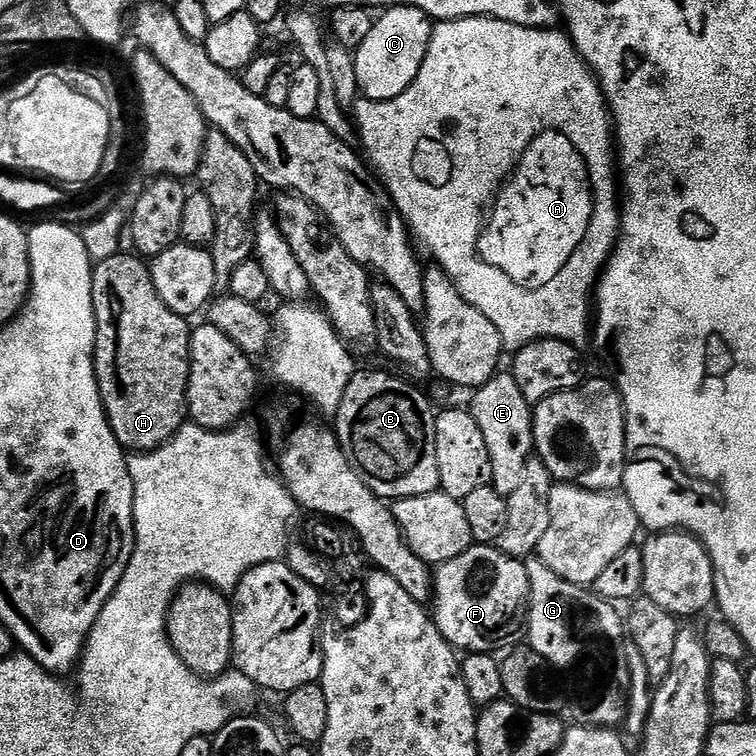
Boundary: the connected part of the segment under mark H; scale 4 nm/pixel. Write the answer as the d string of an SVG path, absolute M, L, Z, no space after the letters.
M117 252L93 267L92 301L96 315L96 381L104 412L125 450L136 454L152 452L186 423L192 328L185 317L174 314L158 298L158 290L152 285L151 267L136 254Z

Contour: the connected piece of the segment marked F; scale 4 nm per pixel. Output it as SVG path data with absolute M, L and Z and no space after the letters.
M473 543L458 558L450 558L450 562L435 569L430 615L442 638L453 648L464 654L492 654L497 651L495 648L511 645L511 640L525 631L529 594L530 578L524 560L507 556L491 544Z

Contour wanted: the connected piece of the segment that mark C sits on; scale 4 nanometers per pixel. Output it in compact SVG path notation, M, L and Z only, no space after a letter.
M390 8L373 23L370 34L354 50L360 96L365 100L398 98L418 78L434 27L433 21L417 8Z

